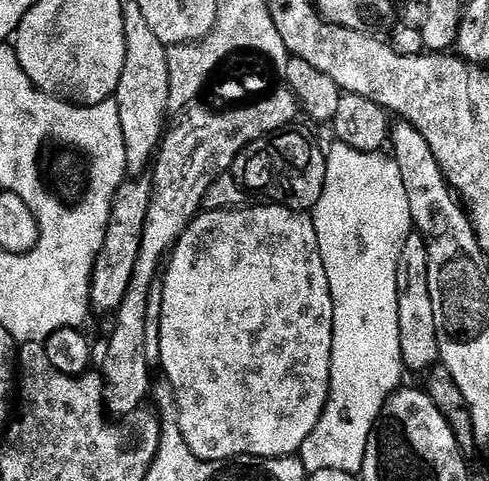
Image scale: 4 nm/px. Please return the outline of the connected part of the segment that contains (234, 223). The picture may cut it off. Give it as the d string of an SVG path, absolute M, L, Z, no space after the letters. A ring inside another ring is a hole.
M261 202L254 208L233 206L228 210L205 210L193 217L185 232L177 239L163 272L161 293L162 358L160 371L165 371L173 396L177 399L175 419L189 449L200 460L233 460L236 456L291 456L300 453L303 442L319 422L329 397L331 374L331 342L333 341L333 299L327 282L327 270L323 270L323 258L319 254L321 237L312 215L284 204Z

